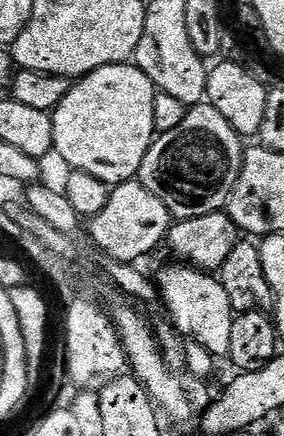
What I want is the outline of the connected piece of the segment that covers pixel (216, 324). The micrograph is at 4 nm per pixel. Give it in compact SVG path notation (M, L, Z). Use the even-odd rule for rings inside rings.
M172 262L155 276L160 303L165 303L173 324L185 338L199 342L215 358L228 357L231 350L231 326L235 309L227 290L216 275L185 262Z

